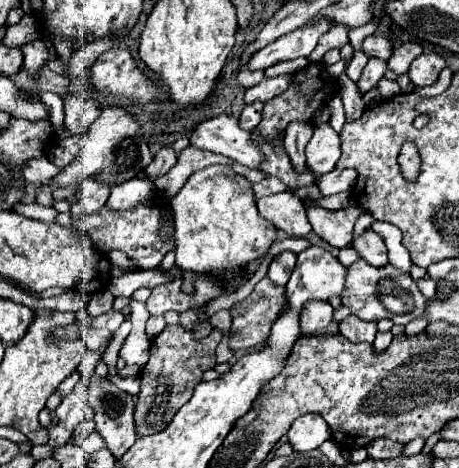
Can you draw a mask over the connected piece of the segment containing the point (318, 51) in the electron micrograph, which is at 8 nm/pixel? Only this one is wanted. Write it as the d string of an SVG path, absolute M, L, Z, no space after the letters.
M335 25L335 27L329 31L329 35L323 35L323 37L319 39L317 46L308 57L309 61L321 62L323 56L329 49L340 49L349 42L348 33L349 27L345 27L345 25Z

